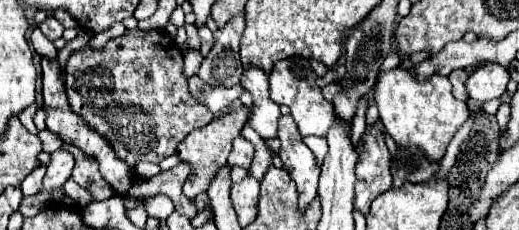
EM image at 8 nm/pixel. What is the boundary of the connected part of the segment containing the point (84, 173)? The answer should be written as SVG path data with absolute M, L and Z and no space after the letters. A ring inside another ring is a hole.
M64 144L66 150L70 150L74 154L76 166L72 172L72 178L86 190L92 194L92 200L108 200L112 196L112 188L110 184L102 178L100 170L98 170L98 160L84 154L82 150L78 150L72 144Z

